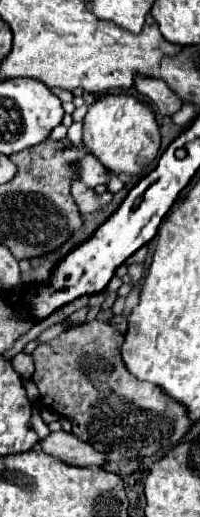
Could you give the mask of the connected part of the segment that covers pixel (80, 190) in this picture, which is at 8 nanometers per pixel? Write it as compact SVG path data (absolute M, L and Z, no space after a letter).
M74 180L72 186L70 186L70 194L78 206L78 210L82 214L88 214L88 212L94 212L94 210L100 210L104 204L108 204L112 200L112 194L106 192L102 196L98 196L92 188L88 188L86 184Z

